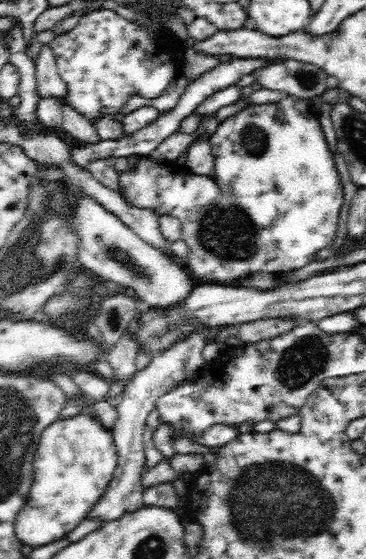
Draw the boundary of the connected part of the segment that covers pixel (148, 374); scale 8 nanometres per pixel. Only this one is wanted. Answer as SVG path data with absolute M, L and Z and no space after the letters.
M218 325L214 328L207 328L207 333L190 333L188 337L172 344L167 350L154 353L152 361L141 370L137 370L134 377L127 383L121 394L121 401L117 405L118 420L109 429L116 446L116 469L114 475L108 482L108 487L102 499L96 503L96 509L88 513L90 517L99 517L105 521L120 519L125 513L132 513L144 507L143 491L141 482L142 467L144 467L144 429L146 429L147 417L152 409L156 408L159 397L166 395L180 383L186 383L196 375L196 371L207 363L202 357L202 349L208 343L217 342L222 331L226 331L230 325Z

